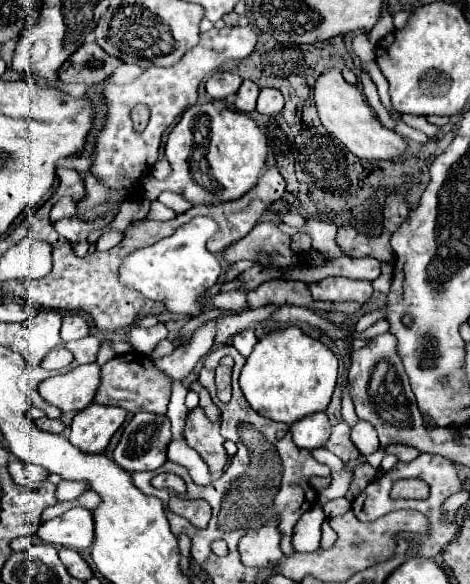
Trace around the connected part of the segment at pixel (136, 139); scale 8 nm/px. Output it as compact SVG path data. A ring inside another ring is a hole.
M250 25L212 29L202 33L196 49L190 49L176 65L150 67L136 81L126 85L112 85L112 83L106 85L104 95L108 119L96 139L96 153L92 155L94 165L90 169L100 179L100 183L106 187L126 189L128 193L136 193L132 197L138 197L140 195L138 179L148 172L148 167L154 167L158 159L162 133L180 117L180 113L184 113L184 109L196 103L198 85L202 83L202 79L212 71L216 71L224 61L248 57L254 51L256 41L258 41L256 31ZM140 103L148 105L150 121L142 133L136 133L132 127L130 111Z

